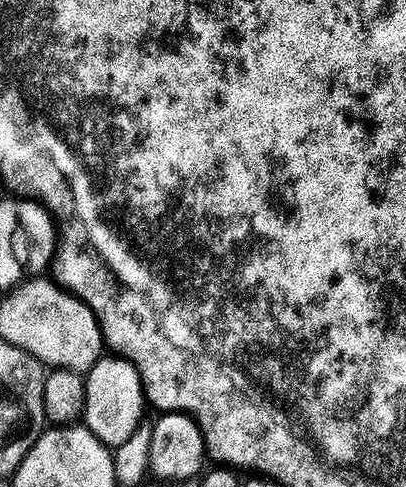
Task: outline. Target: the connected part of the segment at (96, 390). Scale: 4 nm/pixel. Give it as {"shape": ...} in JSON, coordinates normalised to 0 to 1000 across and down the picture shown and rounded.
{"shape":[[[254,727],[227,749],[207,772],[212,807],[207,809],[207,834],[202,854],[212,881],[264,920],[278,924],[293,920],[305,906],[325,893],[325,883],[352,860],[350,838],[362,836],[357,813],[350,811],[350,786],[345,768],[325,743],[315,743],[300,731]]]}

